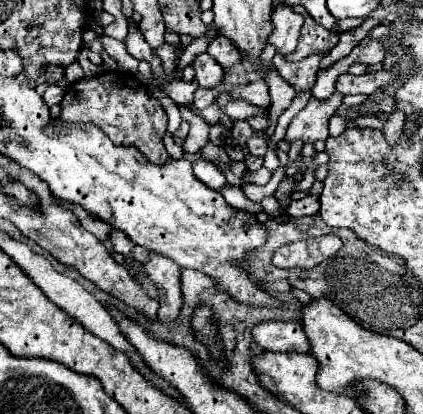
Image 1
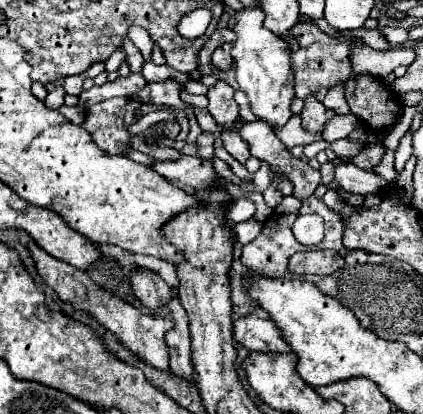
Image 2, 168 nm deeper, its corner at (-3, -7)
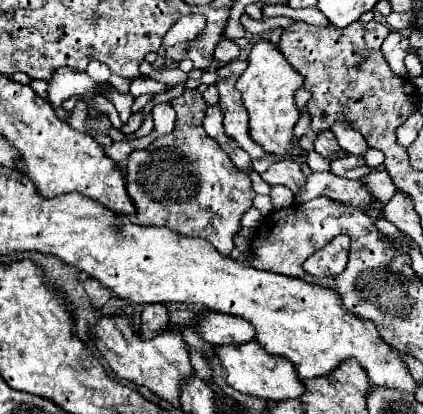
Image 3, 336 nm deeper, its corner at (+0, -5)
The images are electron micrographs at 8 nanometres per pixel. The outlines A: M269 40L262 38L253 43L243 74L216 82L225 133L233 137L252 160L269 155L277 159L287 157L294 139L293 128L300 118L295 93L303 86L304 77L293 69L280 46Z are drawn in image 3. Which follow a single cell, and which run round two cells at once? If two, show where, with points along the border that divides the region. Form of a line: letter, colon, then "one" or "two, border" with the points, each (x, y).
A: two, border (238, 76), (234, 87), (240, 93), (241, 104), (247, 114), (248, 134), (270, 154)

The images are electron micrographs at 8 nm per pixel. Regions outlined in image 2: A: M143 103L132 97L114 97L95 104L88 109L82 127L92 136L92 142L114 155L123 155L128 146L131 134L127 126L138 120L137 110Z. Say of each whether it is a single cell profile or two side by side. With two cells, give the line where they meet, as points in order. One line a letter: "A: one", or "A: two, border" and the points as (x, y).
A: one

